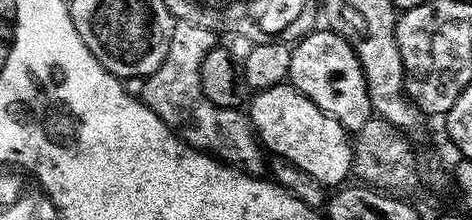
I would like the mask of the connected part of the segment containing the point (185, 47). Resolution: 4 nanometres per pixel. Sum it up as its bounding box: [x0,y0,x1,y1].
[143,22,265,173]

